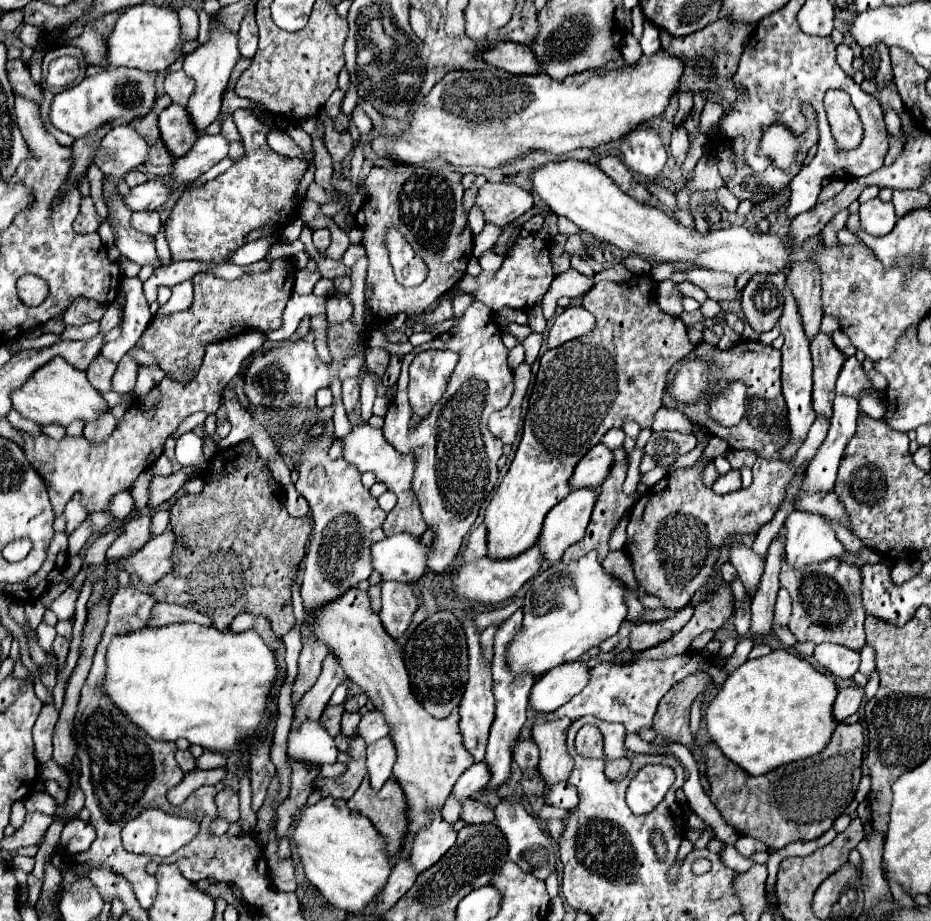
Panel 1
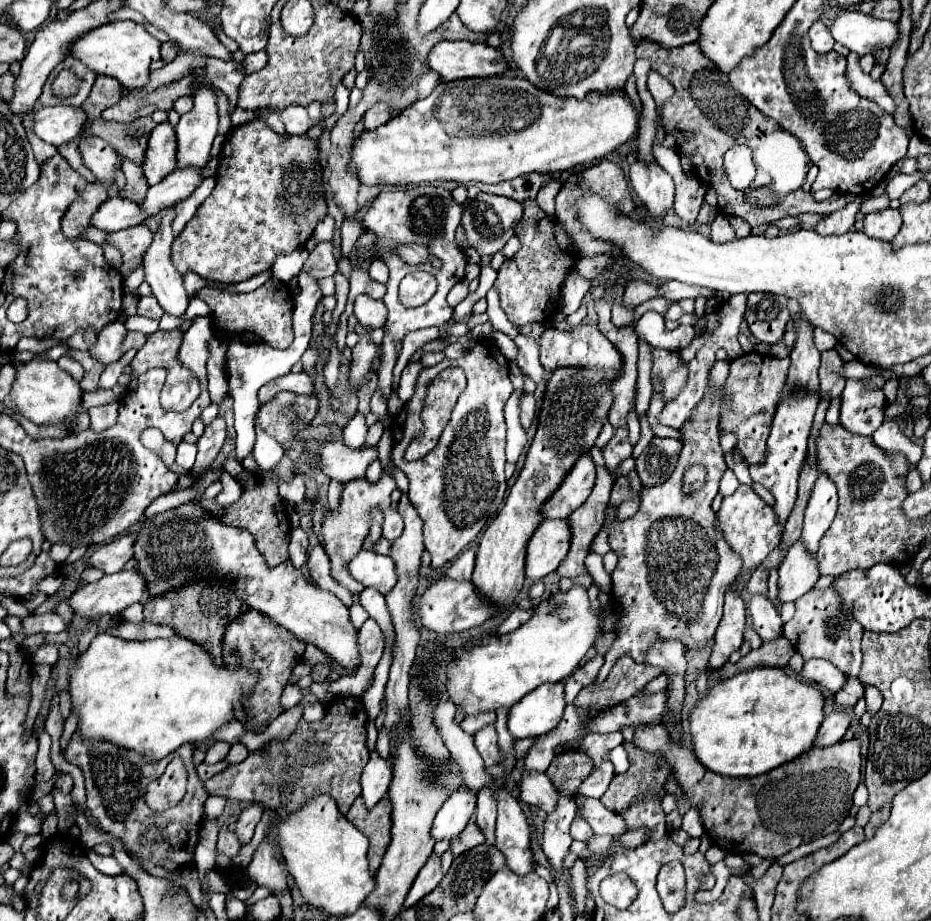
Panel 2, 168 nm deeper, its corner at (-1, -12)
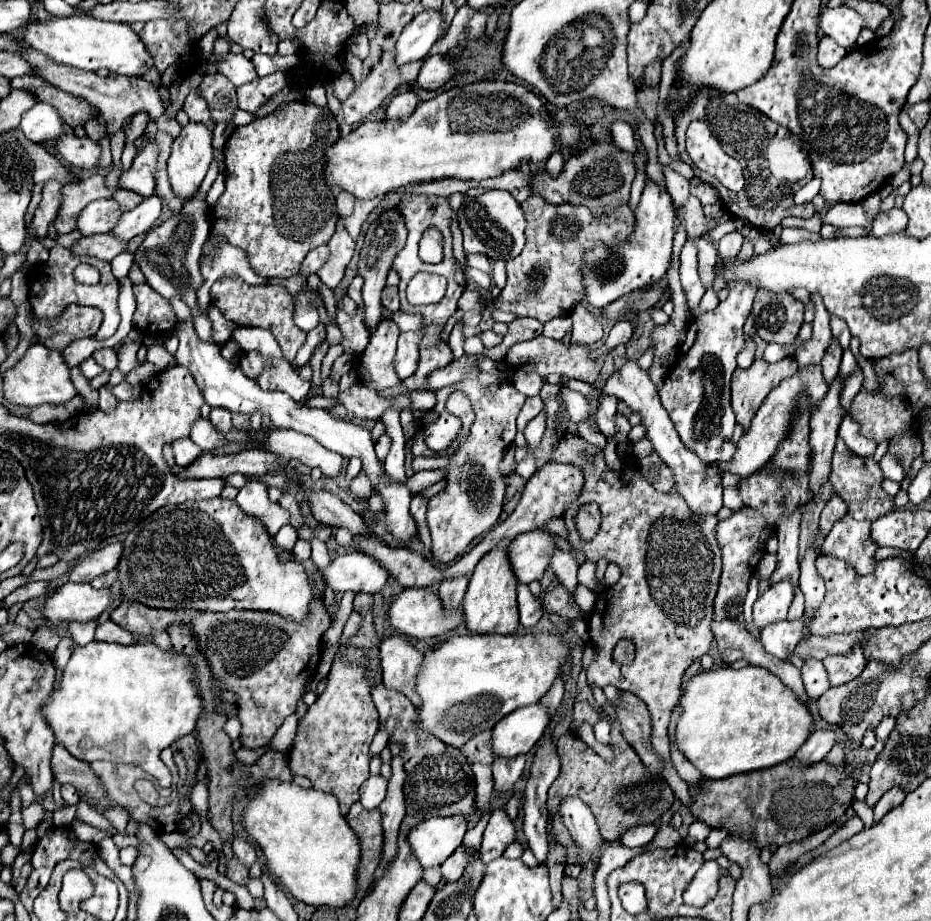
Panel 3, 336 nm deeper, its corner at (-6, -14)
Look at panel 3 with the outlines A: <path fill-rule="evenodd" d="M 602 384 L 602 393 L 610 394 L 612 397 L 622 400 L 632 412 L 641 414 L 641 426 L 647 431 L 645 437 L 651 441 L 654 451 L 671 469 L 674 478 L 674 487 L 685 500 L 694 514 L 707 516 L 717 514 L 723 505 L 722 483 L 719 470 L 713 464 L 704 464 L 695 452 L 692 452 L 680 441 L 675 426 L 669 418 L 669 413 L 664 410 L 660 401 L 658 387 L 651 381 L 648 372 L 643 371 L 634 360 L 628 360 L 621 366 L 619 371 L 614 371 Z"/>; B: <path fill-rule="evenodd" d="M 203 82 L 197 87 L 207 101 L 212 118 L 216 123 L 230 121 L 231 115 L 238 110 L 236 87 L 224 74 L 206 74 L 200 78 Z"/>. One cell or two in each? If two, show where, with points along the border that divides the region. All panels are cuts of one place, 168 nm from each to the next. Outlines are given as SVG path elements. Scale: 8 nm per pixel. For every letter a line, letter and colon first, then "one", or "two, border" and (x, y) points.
A: one
B: one

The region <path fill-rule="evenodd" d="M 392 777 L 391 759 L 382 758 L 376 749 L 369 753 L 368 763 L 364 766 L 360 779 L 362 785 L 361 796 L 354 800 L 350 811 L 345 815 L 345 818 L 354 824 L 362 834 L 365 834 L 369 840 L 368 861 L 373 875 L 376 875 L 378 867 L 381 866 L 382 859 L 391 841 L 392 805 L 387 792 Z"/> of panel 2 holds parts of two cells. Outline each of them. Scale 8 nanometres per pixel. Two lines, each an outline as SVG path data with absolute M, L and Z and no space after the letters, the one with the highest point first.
M375 750L369 753L369 759L364 766L360 783L361 795L365 800L365 806L372 809L382 798L387 796L393 777L392 763L389 758L382 758Z
M363 795L354 800L345 818L369 840L368 861L371 873L376 875L378 867L391 841L392 805L388 796L382 798L372 809L365 806Z

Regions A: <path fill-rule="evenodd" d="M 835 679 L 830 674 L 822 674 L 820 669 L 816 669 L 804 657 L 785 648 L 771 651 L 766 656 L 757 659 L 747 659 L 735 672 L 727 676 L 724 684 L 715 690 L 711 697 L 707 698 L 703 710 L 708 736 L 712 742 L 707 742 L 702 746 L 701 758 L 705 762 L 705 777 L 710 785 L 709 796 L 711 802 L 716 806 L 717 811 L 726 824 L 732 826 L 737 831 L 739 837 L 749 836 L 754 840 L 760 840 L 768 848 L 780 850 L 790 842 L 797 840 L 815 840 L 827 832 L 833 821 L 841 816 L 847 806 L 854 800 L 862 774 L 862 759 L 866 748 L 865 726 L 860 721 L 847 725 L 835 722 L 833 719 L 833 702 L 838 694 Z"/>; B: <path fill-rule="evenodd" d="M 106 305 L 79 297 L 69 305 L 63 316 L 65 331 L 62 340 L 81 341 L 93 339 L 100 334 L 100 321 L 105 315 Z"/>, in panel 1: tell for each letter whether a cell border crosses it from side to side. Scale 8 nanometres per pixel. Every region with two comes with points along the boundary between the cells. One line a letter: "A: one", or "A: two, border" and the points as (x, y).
A: two, border (838, 723), (828, 741), (813, 755), (781, 764), (759, 775), (745, 771), (711, 742)
B: two, border (99, 321), (88, 321), (79, 326), (66, 327)

